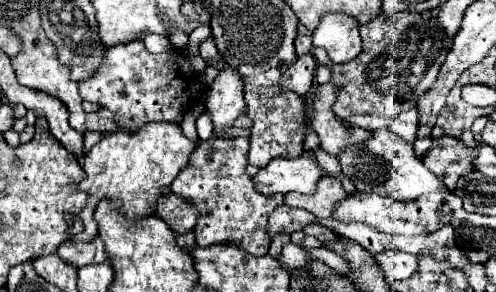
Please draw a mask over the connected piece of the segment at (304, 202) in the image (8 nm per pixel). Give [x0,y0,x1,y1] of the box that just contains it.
[284,176,346,218]

